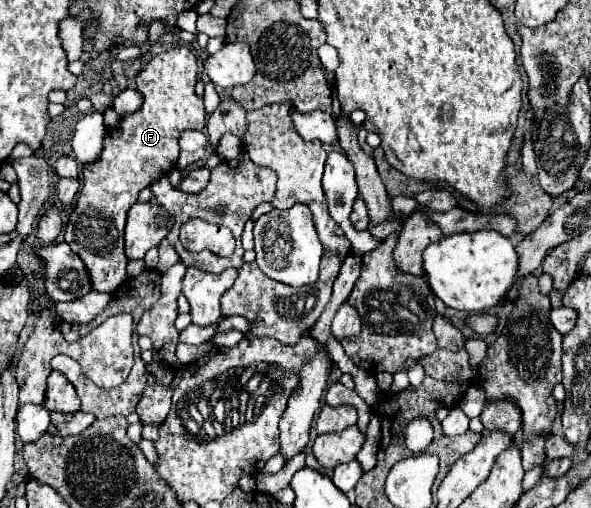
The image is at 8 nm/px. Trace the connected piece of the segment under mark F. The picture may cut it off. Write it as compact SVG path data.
M172 47L162 53L156 53L148 65L136 75L136 89L142 93L144 103L138 111L124 115L116 129L108 129L108 137L104 139L104 149L100 157L92 163L86 163L82 169L84 175L84 187L80 191L80 197L68 217L68 225L64 229L64 241L70 245L72 253L76 253L92 283L92 291L100 293L112 293L120 283L124 283L126 275L126 255L124 255L124 225L126 225L126 213L128 209L138 201L138 193L144 187L150 187L156 179L168 175L176 161L178 161L178 137L186 129L198 129L202 131L206 127L206 111L204 101L196 97L194 85L198 75L198 61L196 55L190 51L190 47Z

